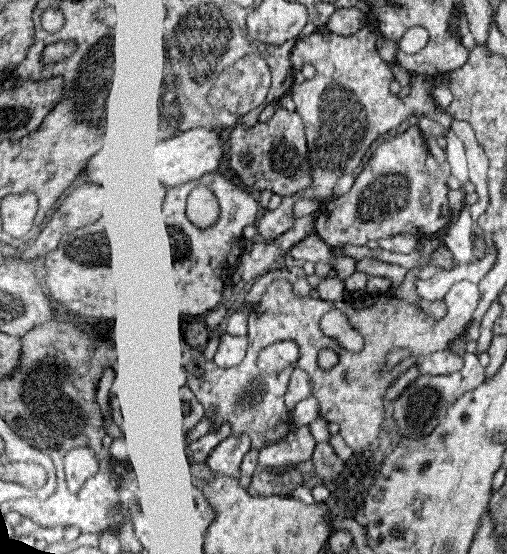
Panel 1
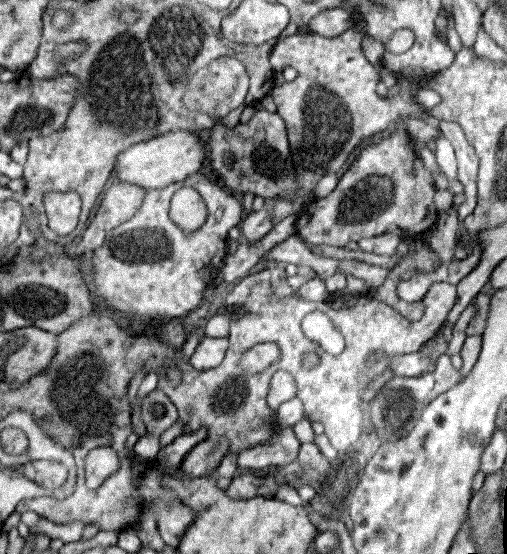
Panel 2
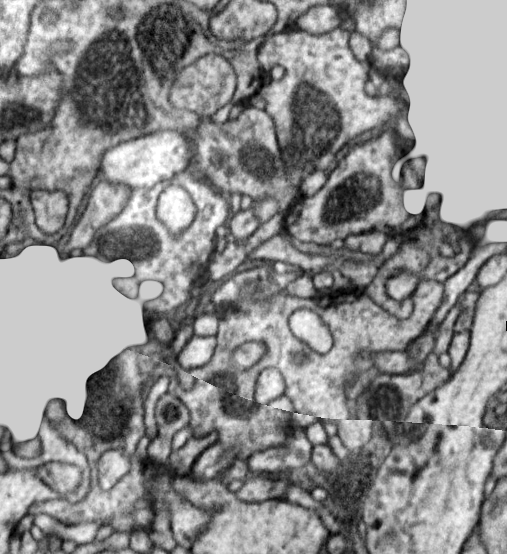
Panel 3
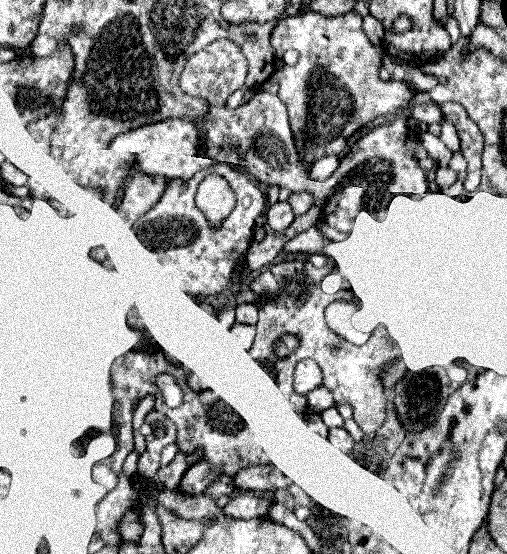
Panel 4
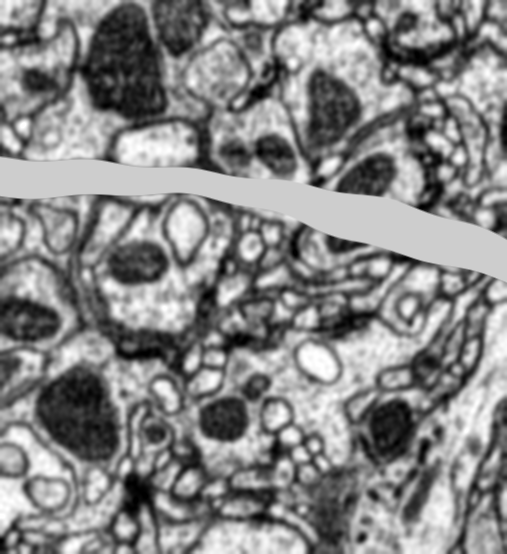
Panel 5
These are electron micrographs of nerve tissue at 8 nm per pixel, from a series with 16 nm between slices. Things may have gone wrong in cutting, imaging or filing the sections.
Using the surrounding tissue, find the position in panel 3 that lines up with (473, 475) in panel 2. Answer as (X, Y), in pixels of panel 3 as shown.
(485, 477)

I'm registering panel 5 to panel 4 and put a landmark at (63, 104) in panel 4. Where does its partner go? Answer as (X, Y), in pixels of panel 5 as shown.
(70, 92)

